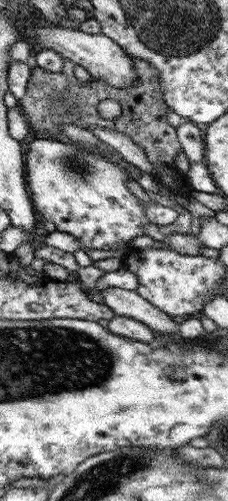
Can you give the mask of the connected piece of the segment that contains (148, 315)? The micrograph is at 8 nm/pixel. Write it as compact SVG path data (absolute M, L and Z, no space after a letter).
M107 287L100 293L104 304L119 316L143 321L143 324L161 333L174 334L180 329L180 324L171 319L171 314L153 306L148 300L139 296L136 290Z

